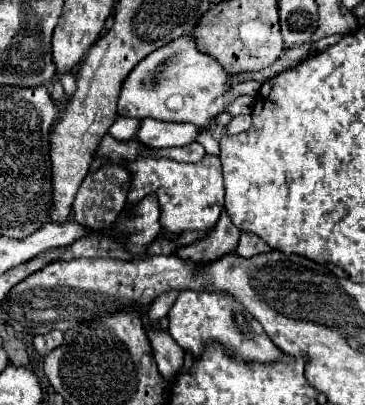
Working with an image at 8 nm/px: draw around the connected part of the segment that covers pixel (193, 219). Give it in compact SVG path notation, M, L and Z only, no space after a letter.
M205 155L199 163L177 163L167 157L139 157L135 165L125 165L131 173L131 189L127 207L137 205L145 195L155 193L161 209L161 227L167 233L179 235L183 231L213 229L223 211L223 175L219 157Z

